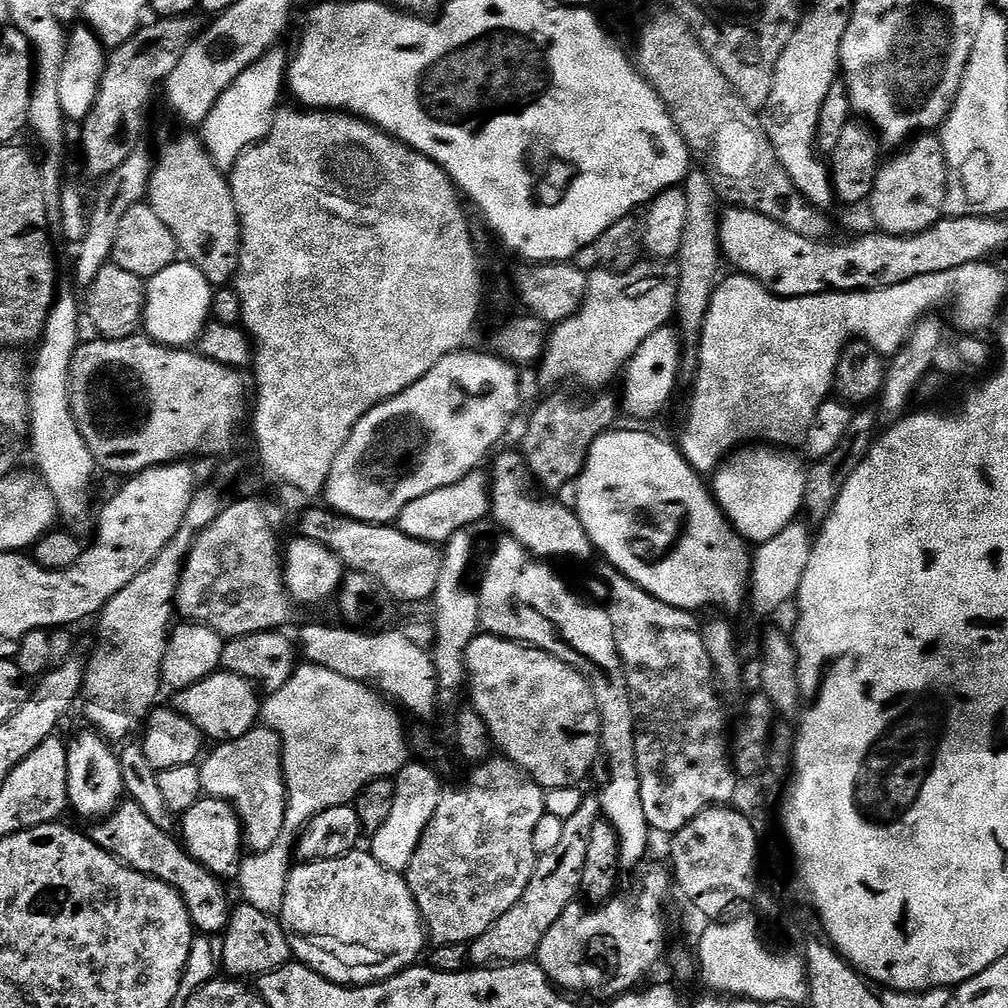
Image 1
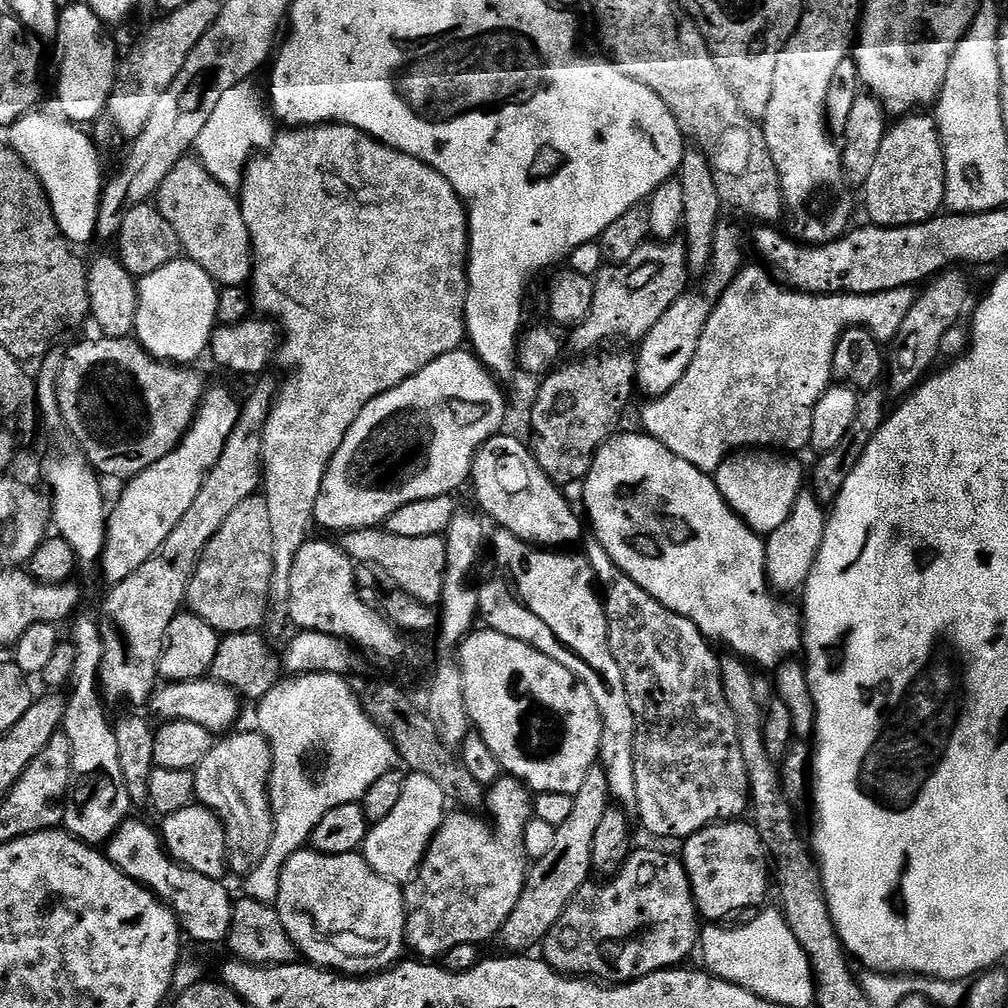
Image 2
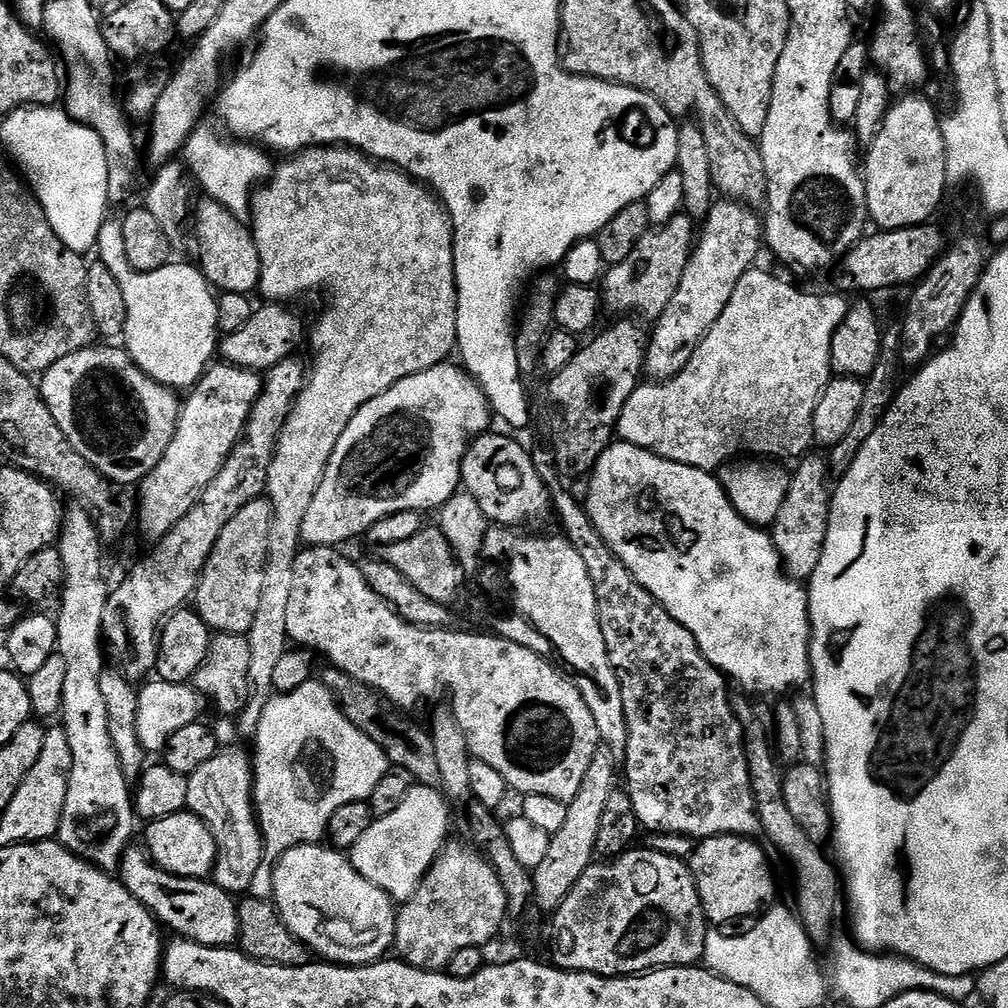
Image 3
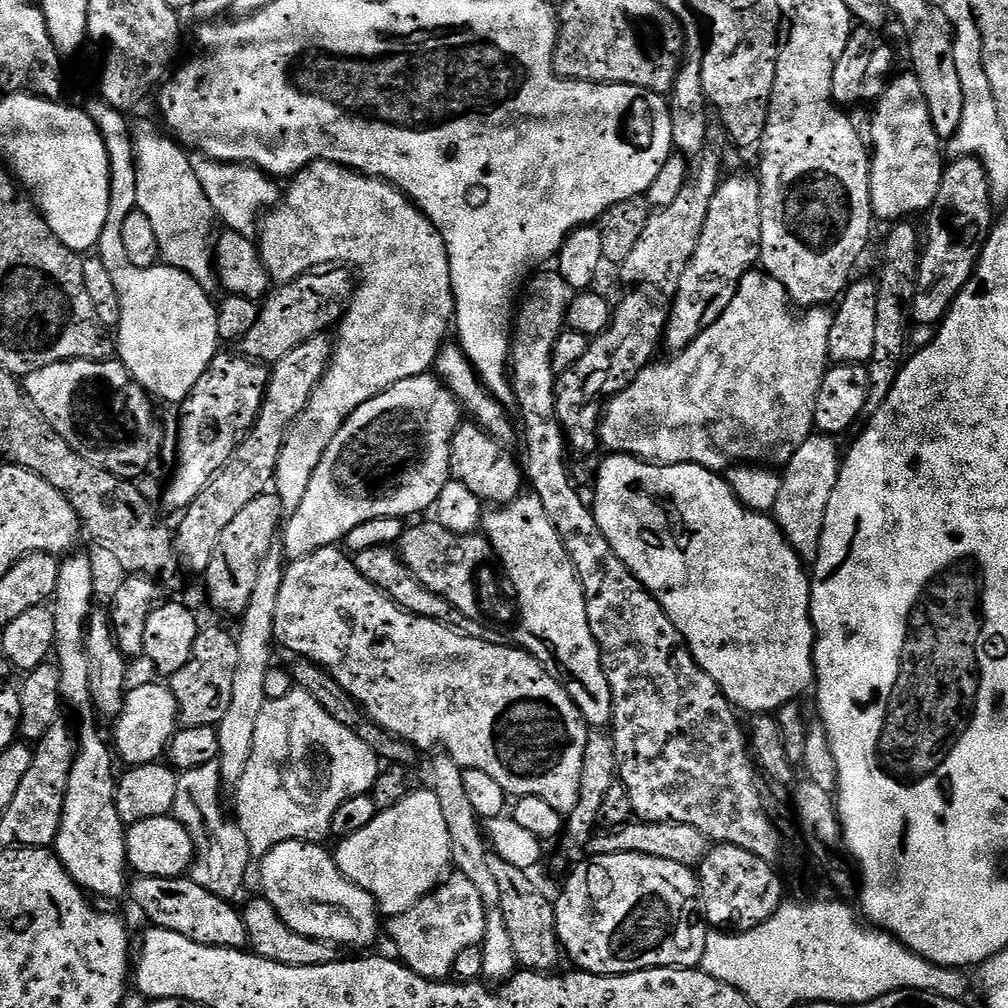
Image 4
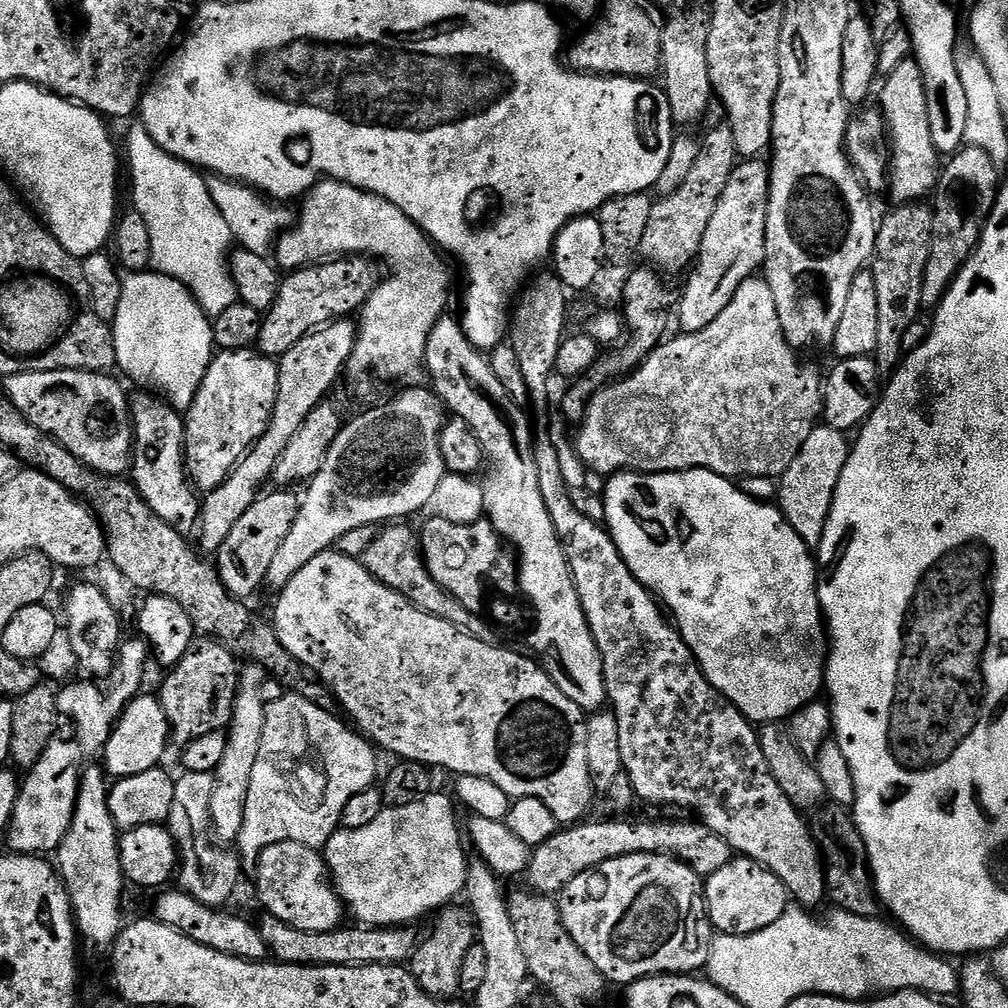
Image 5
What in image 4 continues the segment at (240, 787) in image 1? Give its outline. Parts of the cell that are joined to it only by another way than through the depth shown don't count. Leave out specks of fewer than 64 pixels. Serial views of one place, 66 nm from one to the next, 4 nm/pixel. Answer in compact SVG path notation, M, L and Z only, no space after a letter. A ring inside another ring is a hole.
M219 761L206 763L205 766L181 773L174 815L176 819L184 821L190 832L194 834L206 832L208 838L208 852L204 858L202 856L195 861L190 870L190 878L216 897L231 901L245 887L246 872L252 866L254 853L249 846L244 828L233 819L228 820L220 811L222 786L224 787L224 779Z

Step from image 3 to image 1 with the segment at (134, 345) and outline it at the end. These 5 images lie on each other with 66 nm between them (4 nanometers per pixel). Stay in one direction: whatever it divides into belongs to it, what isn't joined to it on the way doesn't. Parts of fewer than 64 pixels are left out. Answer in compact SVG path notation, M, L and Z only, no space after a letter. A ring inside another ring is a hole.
M177 260L145 285L145 333L155 342L168 347L193 345L209 323L214 286L197 267L185 260Z

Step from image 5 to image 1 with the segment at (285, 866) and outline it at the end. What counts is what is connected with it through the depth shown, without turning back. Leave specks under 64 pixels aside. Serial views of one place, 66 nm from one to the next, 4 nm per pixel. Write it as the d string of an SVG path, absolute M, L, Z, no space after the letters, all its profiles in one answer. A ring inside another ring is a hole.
M353 850L344 856L339 856L333 860L310 860L300 862L289 871L286 882L286 898L282 902L282 910L278 914L280 925L284 928L284 934L288 939L288 944L292 948L292 955L301 964L305 964L310 970L314 970L320 976L325 976L327 980L334 981L335 984L345 986L359 986L361 984L379 984L382 980L388 980L392 976L397 976L399 972L413 967L420 956L420 951L426 944L426 933L424 931L424 920L420 916L418 906L408 889L408 881L401 873L392 872L386 866L382 866L376 861L371 851Z

